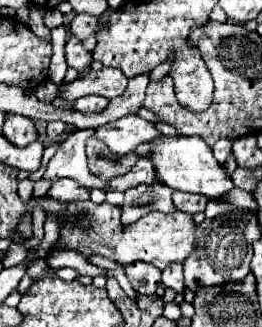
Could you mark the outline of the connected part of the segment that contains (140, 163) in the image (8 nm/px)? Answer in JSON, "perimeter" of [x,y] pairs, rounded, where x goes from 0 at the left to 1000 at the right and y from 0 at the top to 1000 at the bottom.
{"perimeter":[[[531,483],[500,526],[485,526],[485,532],[469,532],[454,544],[431,544],[416,563],[424,563],[424,581],[477,587],[477,581],[515,575],[531,563],[584,563],[584,557],[599,557],[584,495],[569,483]]]}

